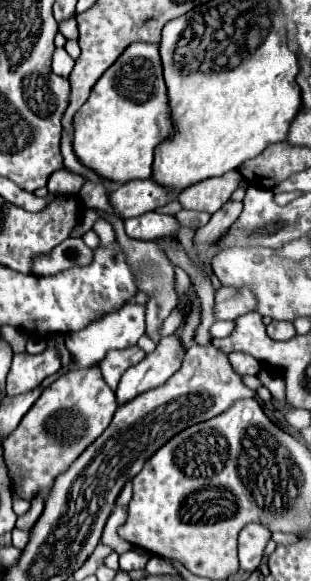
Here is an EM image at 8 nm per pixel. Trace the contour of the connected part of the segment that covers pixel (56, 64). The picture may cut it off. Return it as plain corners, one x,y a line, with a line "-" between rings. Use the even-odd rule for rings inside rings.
63,48
55,50
55,54
53,54
53,66
51,66
55,70
55,74
67,76
67,70
73,70
73,64
75,64
75,60

